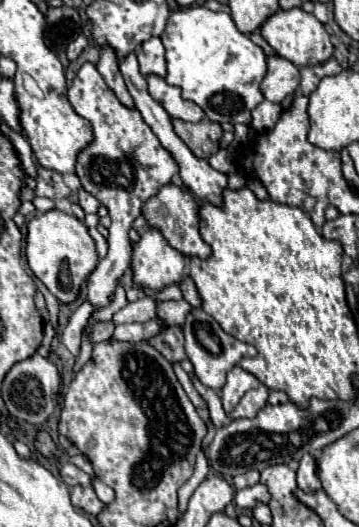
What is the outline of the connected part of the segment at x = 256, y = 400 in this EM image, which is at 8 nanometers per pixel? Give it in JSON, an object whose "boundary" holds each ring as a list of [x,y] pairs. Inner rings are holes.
{"boundary":[[[239,365],[227,373],[227,383],[221,389],[223,409],[229,419],[255,417],[257,411],[267,403],[267,397],[269,389]]]}

